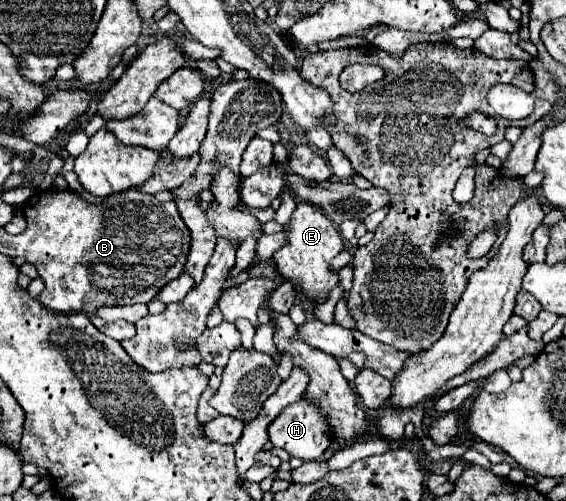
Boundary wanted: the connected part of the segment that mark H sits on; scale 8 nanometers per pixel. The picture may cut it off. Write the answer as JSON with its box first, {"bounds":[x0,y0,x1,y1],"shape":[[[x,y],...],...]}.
{"bounds":[268,399,330,461],"shape":[[[306,399],[286,407],[270,423],[268,435],[274,447],[282,447],[290,457],[302,461],[318,461],[330,445],[326,423]]]}

